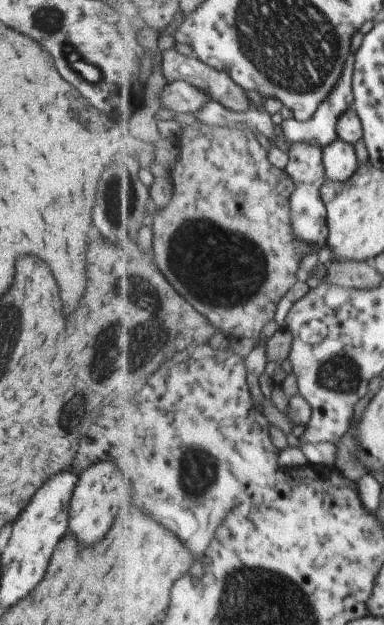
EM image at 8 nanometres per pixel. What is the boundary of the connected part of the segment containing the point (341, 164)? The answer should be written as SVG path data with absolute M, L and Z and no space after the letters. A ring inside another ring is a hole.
M338 137L322 150L327 179L345 182L359 171L360 161L353 143Z

